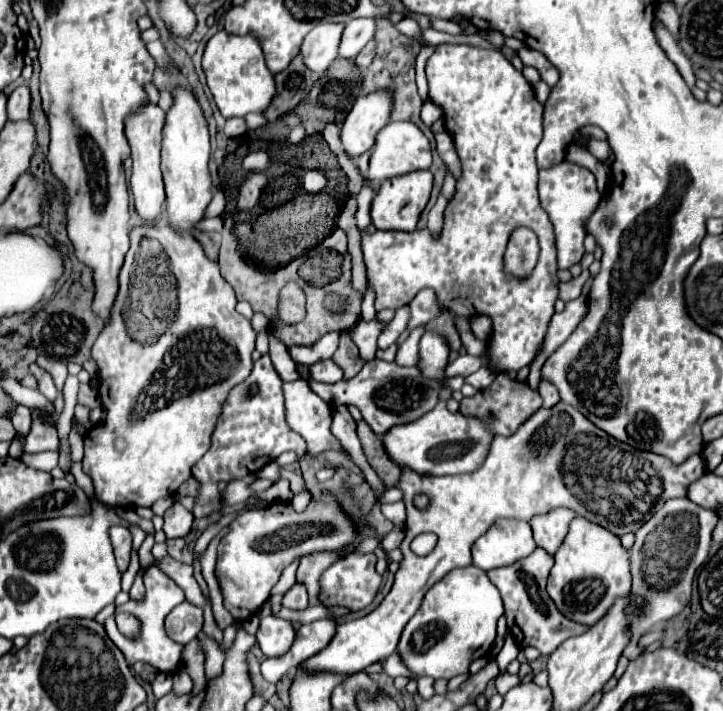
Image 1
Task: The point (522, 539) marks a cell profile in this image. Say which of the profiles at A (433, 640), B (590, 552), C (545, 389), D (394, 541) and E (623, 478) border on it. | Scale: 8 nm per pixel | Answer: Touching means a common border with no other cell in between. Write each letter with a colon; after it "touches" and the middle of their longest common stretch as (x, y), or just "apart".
A: touches (479, 567)
B: apart
C: apart
D: apart
E: touches (489, 529)

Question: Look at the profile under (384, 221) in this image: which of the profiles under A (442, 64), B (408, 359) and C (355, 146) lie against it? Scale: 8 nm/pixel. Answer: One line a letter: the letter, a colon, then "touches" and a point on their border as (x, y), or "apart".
A: touches (397, 230)
B: apart
C: apart

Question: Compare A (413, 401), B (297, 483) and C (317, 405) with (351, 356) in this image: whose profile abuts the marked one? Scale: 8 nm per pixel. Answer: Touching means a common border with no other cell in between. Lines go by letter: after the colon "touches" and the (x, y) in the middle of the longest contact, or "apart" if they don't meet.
A: touches (356, 374)
B: apart
C: apart

